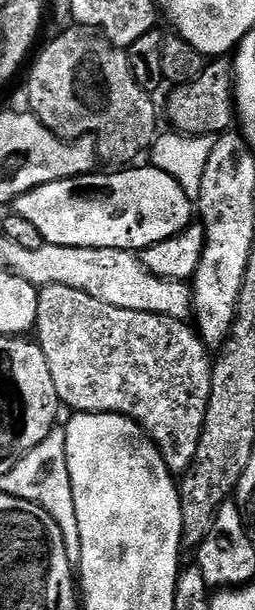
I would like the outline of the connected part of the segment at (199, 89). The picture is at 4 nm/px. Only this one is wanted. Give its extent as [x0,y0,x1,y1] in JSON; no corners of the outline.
[163,58,235,136]

